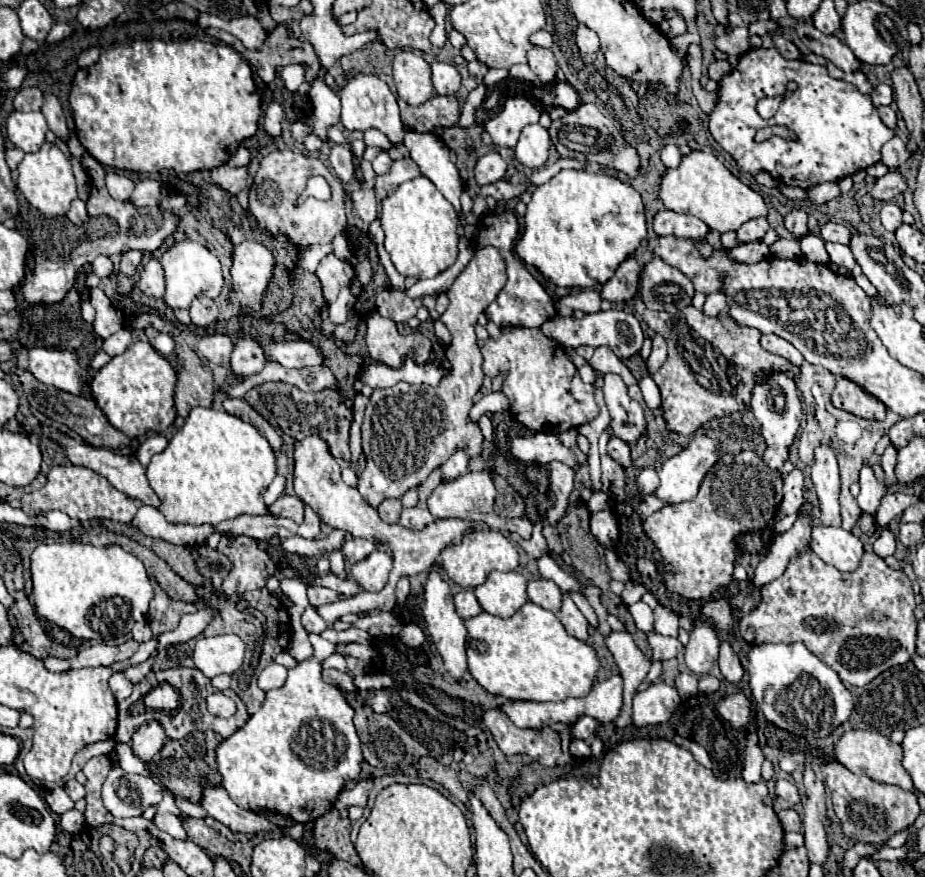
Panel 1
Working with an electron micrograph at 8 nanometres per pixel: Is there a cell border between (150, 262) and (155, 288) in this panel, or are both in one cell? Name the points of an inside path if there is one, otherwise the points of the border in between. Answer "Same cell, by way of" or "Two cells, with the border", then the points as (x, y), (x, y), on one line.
Same cell, by way of (151, 275)

